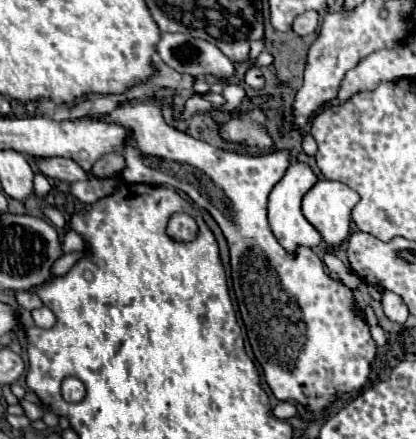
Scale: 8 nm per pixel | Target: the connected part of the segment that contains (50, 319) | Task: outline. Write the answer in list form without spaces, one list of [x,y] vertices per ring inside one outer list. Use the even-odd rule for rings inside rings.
[[[40,307],[40,309],[34,309],[32,311],[32,317],[34,317],[34,323],[40,325],[40,327],[52,327],[56,323],[56,317],[54,313],[48,309],[48,307]]]

